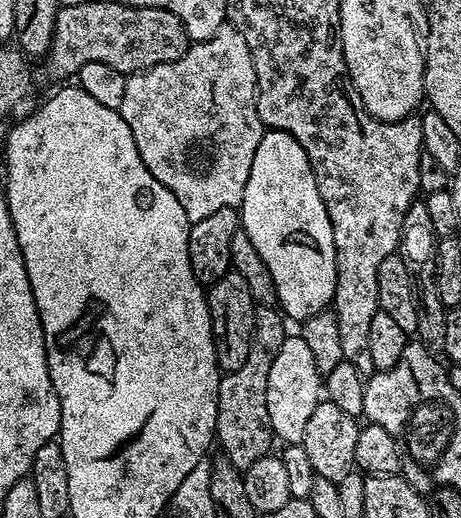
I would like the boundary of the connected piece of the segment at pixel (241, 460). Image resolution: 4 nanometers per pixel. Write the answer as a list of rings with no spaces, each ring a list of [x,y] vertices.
[[[257,308],[254,335],[250,343],[250,355],[246,355],[246,363],[242,363],[242,367],[238,367],[238,371],[224,373],[220,378],[215,440],[218,445],[224,448],[221,449],[223,456],[228,457],[230,463],[234,463],[234,467],[238,467],[242,471],[254,463],[258,463],[258,459],[269,456],[271,449],[268,448],[271,447],[272,441],[274,442],[274,434],[270,427],[270,415],[266,411],[266,379],[270,376],[270,363],[274,363],[274,358],[278,355],[286,336],[284,324],[286,321],[279,308]]]

